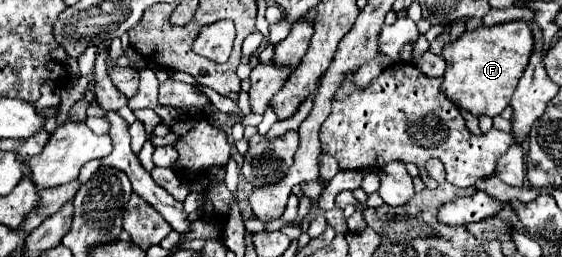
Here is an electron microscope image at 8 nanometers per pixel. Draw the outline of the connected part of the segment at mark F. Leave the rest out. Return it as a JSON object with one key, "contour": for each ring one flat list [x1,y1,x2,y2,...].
{"contour":[[509,21,499,25,483,25,475,31,465,31,459,39,443,47,447,69,443,75,443,93,457,105,469,109,475,117,487,113,489,117,499,115,507,105,529,57,533,53,533,31,529,23]]}

